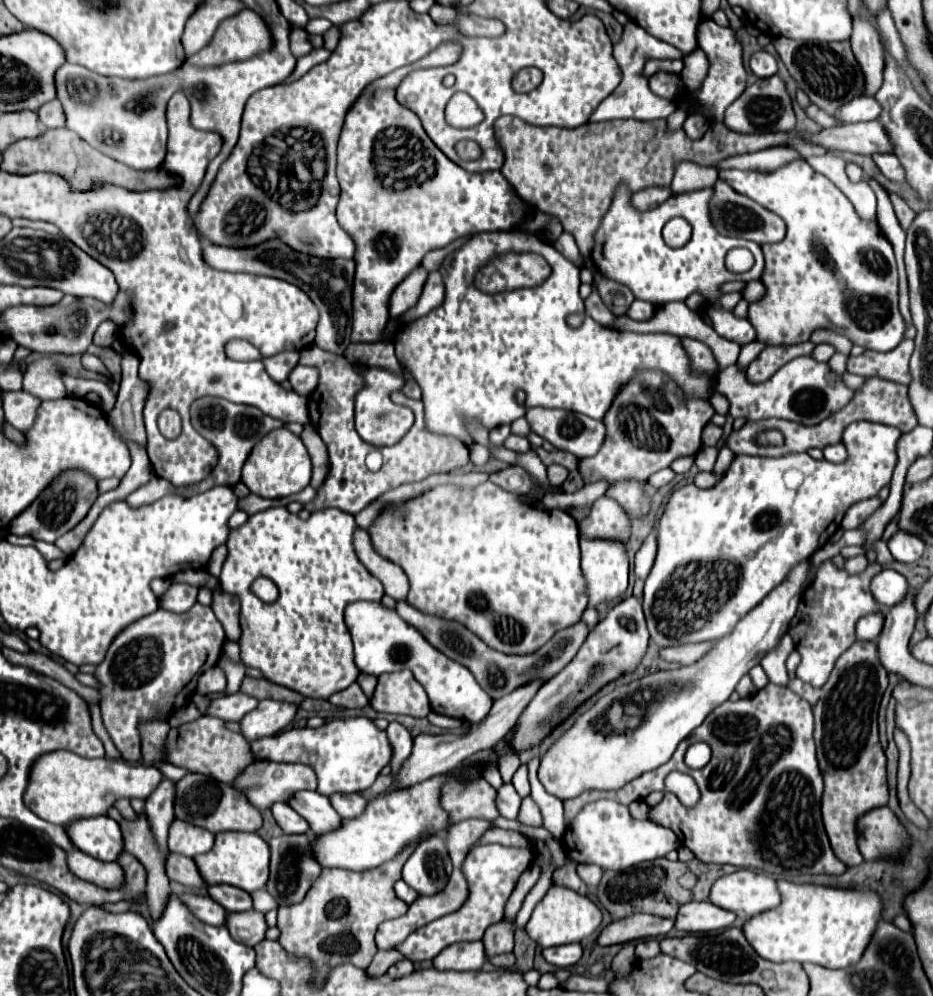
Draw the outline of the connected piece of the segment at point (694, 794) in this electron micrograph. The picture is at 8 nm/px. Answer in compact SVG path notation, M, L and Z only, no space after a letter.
M674 771L666 777L665 787L680 799L684 807L696 807L700 801L700 789L690 775Z

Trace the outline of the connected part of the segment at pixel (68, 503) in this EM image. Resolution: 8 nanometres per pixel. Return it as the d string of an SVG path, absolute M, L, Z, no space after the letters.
M68 471L60 475L28 509L24 509L12 523L10 533L28 535L32 539L42 539L46 543L54 543L58 537L74 529L88 513L90 505L96 501L96 481L80 471Z

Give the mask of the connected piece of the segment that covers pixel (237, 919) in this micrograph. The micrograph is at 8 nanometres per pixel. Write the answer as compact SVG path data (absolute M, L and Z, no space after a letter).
M260 911L228 913L226 915L226 927L236 941L240 941L248 947L254 947L260 941L264 941L266 931L268 931L264 913L260 913Z

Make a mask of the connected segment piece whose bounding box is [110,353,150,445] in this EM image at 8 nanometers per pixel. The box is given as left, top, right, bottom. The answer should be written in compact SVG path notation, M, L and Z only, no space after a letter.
M122 353L122 381L118 391L118 401L110 411L112 421L118 431L132 441L146 445L146 431L142 423L142 409L150 395L150 383L138 375L138 357L132 353Z

